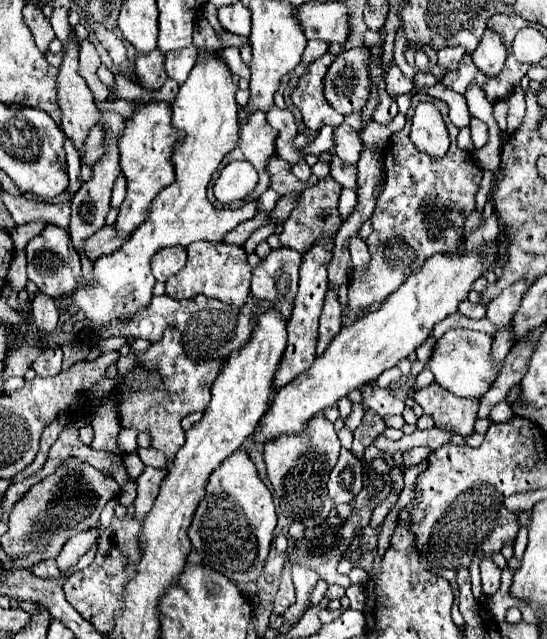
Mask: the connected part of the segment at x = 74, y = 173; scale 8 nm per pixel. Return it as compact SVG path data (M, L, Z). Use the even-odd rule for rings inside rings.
M66 138L64 148L66 148L66 162L68 162L68 174L70 174L68 192L76 194L76 190L82 186L82 180L80 180L80 156L78 156L78 152L76 152L76 148L74 148L70 138Z

